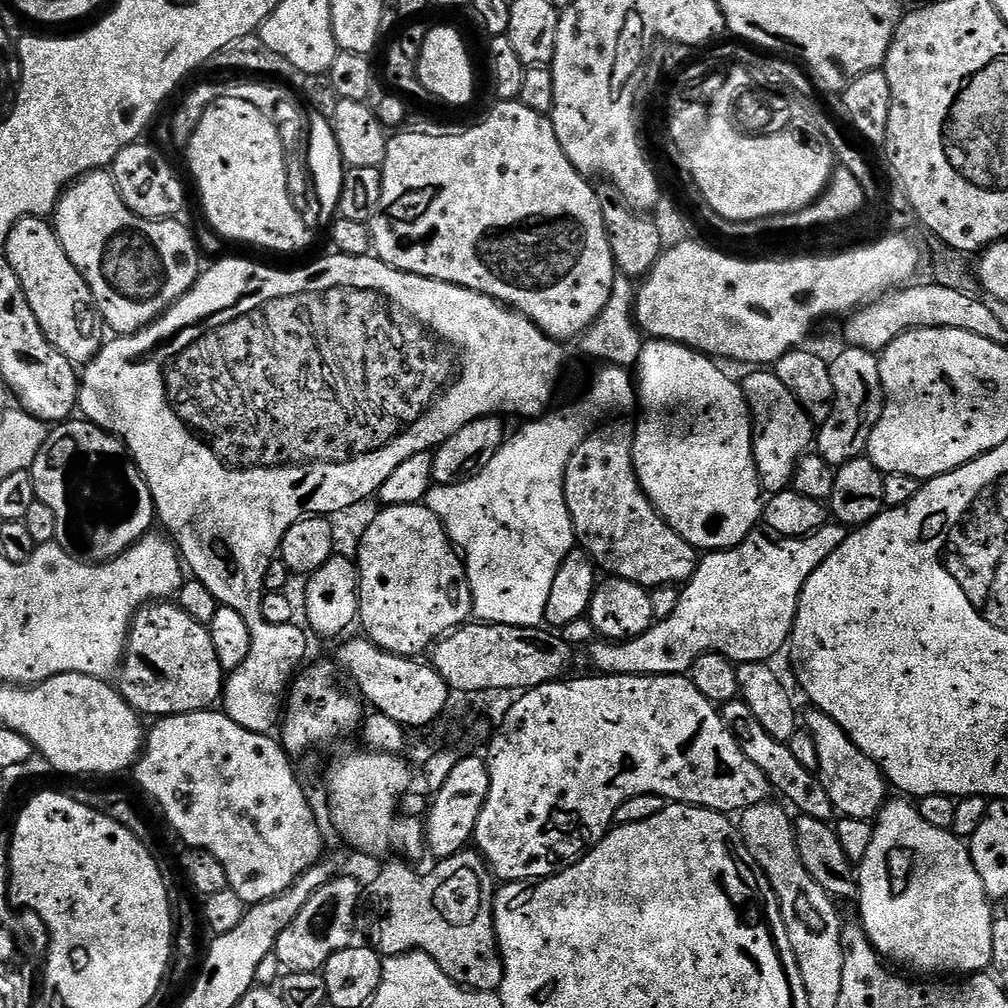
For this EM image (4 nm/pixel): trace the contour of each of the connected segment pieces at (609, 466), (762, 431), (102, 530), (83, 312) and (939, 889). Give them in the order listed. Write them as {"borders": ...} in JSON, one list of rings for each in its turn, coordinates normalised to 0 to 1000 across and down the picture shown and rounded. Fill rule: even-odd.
{"borders":[[[[603,419],[586,429],[585,432],[569,446],[565,458],[562,462],[560,489],[562,502],[565,506],[567,520],[571,524],[571,534],[576,545],[583,549],[591,563],[604,572],[620,574],[621,577],[633,578],[641,584],[678,581],[682,579],[696,552],[685,538],[681,538],[656,514],[655,507],[643,497],[643,491],[631,473],[627,457],[626,424],[619,421]]],[[[746,367],[736,377],[738,393],[746,407],[746,445],[754,483],[759,489],[783,487],[790,472],[790,461],[807,443],[808,422],[788,391],[766,367]]],[[[82,415],[57,420],[30,467],[37,496],[46,498],[58,517],[55,539],[76,556],[103,560],[152,527],[155,499],[139,464],[121,438],[96,421]]],[[[39,214],[19,218],[14,228],[10,228],[6,253],[10,264],[14,264],[14,272],[18,272],[18,280],[22,280],[30,308],[34,308],[34,315],[38,315],[38,323],[42,323],[42,331],[72,361],[86,362],[103,344],[105,325],[89,284],[73,260],[65,256],[55,225]]],[[[882,793],[867,814],[863,843],[859,843],[859,851],[851,859],[852,893],[851,913],[857,926],[869,939],[869,945],[886,957],[898,956],[913,964],[972,966],[984,955],[985,898],[974,871],[970,871],[961,838],[939,821],[923,819],[912,801],[900,793]]]]}

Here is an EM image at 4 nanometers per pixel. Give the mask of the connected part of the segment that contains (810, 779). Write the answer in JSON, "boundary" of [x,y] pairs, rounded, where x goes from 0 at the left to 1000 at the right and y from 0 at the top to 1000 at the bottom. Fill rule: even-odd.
{"boundary":[[[729,692],[719,697],[716,709],[724,728],[728,728],[732,740],[736,740],[736,748],[740,748],[740,752],[744,752],[744,756],[748,756],[748,760],[752,760],[752,764],[756,764],[756,768],[760,768],[762,777],[771,787],[775,786],[783,794],[781,797],[787,803],[791,802],[789,805],[793,809],[820,814],[824,814],[830,809],[827,796],[823,796],[823,788],[819,788],[819,780],[815,780],[813,769],[800,764],[800,760],[796,760],[796,756],[792,756],[792,752],[788,752],[782,737],[772,736],[772,732],[765,730],[756,721],[756,716],[752,716],[752,712],[748,712],[748,704],[744,704],[744,700],[740,700],[738,694]]]}

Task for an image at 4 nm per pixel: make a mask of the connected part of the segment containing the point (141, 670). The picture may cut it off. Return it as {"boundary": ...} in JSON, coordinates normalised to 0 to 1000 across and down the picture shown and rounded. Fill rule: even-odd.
{"boundary":[[[151,597],[139,604],[139,610],[135,612],[133,626],[129,631],[129,642],[125,648],[125,654],[117,668],[117,686],[122,690],[124,696],[132,702],[134,706],[138,706],[140,711],[162,712],[165,710],[176,710],[177,708],[185,708],[186,706],[200,706],[211,701],[210,698],[219,693],[222,686],[222,677],[224,668],[222,663],[216,657],[216,649],[212,649],[212,637],[208,633],[205,622],[203,620],[192,617],[192,613],[188,613],[188,609],[185,609],[185,605],[181,605],[178,598],[175,597]]]}

